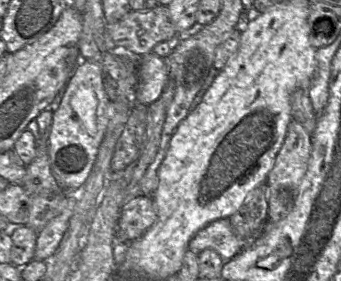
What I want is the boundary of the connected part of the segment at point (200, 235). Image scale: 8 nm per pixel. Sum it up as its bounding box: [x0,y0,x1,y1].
[188,219,246,262]

